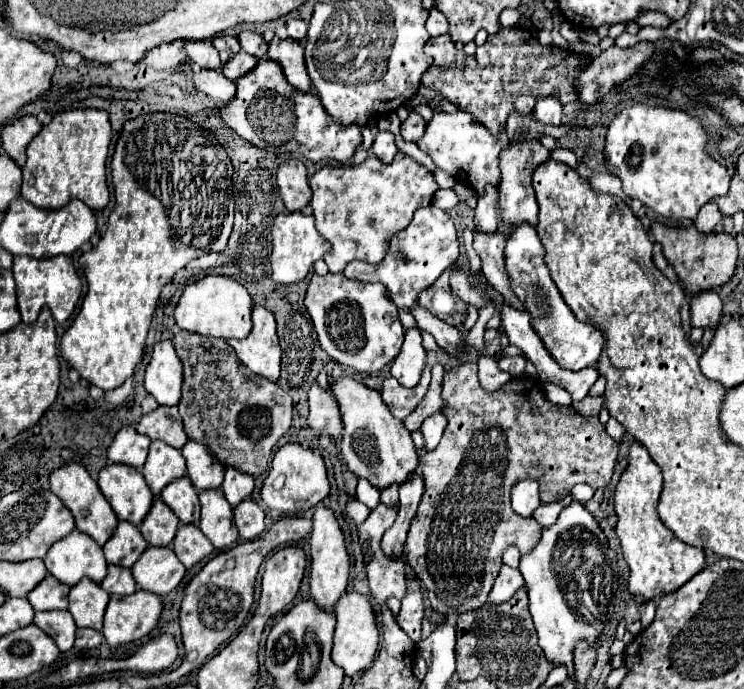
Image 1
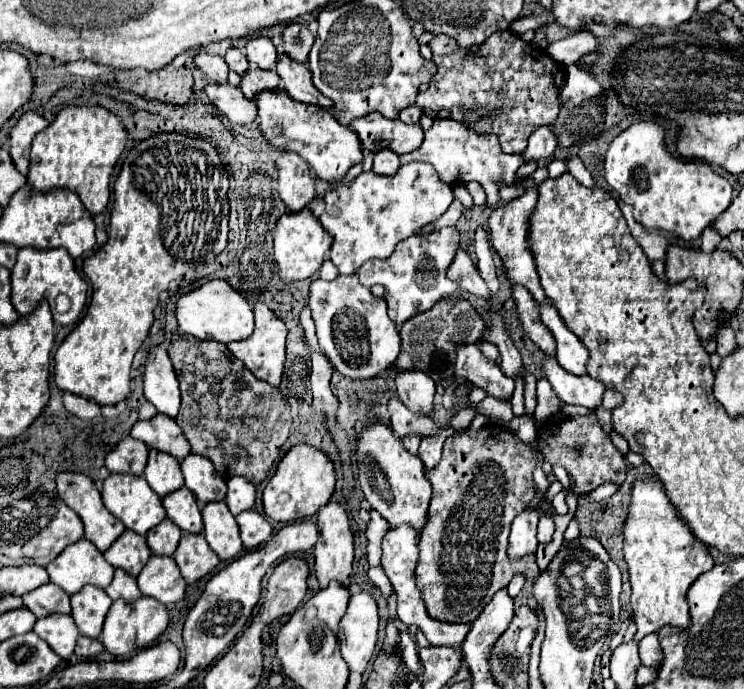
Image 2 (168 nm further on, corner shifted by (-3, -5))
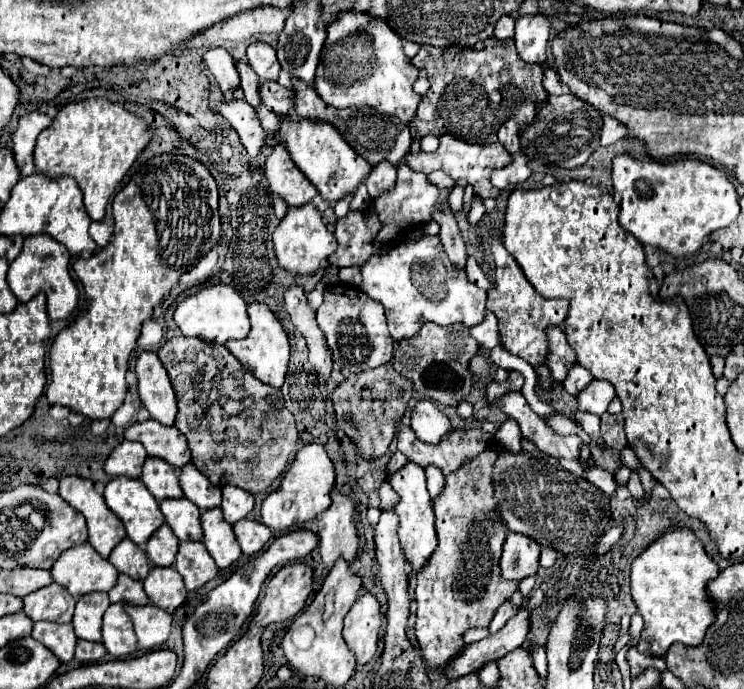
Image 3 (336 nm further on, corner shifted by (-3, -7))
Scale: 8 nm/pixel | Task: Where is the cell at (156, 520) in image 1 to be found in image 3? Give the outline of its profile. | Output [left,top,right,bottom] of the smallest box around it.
[146,524,178,568]

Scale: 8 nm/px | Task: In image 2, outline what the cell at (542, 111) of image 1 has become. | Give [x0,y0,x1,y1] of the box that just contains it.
[522,126,558,160]

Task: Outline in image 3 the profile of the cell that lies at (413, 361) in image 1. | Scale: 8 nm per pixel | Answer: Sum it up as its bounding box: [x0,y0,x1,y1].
[412,402,454,444]

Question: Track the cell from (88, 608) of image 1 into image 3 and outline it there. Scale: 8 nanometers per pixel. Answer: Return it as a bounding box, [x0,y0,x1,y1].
[72,592,110,642]

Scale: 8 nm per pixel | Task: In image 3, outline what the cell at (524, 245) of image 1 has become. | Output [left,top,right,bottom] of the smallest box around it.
[564,364,594,396]

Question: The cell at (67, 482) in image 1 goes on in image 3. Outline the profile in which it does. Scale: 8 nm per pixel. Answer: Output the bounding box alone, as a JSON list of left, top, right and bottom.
[60,476,126,558]

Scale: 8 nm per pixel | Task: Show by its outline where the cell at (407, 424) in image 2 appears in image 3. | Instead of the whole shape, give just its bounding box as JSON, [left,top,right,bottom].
[398,428,492,476]

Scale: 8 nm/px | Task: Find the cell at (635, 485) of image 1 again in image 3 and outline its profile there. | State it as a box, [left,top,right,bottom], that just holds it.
[630,528,718,657]

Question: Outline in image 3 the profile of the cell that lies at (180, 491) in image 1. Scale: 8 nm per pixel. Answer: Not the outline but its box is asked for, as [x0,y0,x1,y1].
[160,498,202,540]

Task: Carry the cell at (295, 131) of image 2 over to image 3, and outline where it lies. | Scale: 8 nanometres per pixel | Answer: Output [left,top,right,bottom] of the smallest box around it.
[278,120,372,204]

